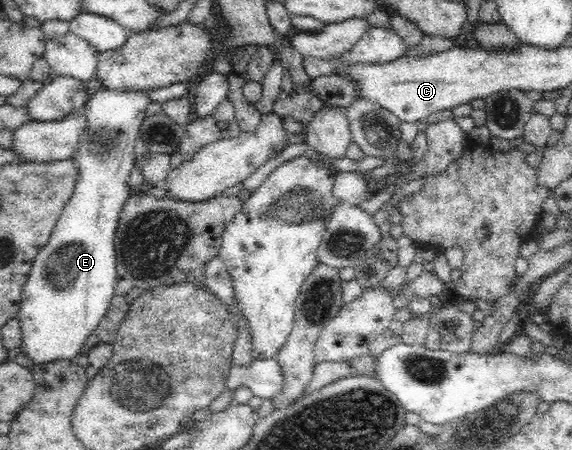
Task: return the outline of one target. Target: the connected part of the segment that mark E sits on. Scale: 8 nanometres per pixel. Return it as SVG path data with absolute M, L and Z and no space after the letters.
M102 88L84 106L82 114L88 120L88 134L80 140L80 148L71 158L78 167L74 196L63 209L63 216L52 230L48 244L36 255L28 282L21 290L22 300L17 314L22 329L21 348L35 362L34 365L52 360L72 360L83 351L88 334L92 334L110 306L116 284L114 230L124 202L133 194L128 189L128 176L136 159L134 150L138 148L135 144L139 129L146 118L147 106L152 102L147 94L142 90L110 91Z

